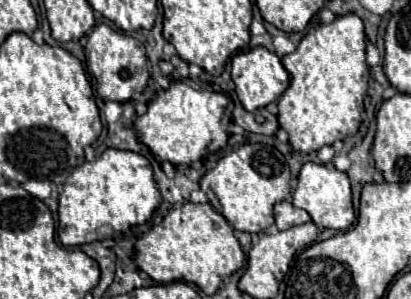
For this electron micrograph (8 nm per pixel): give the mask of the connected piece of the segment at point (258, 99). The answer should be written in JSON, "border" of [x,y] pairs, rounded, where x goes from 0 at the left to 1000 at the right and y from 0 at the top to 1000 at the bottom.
{"border":[[[628,154],[628,161],[594,167],[594,174],[584,174],[584,181],[574,181],[564,194],[564,268],[574,281],[574,314],[579,314],[584,341],[589,341],[589,355],[603,375],[618,375],[618,368],[642,361],[657,341],[672,341],[681,328],[681,314],[706,281],[706,247],[686,221],[681,194],[667,174]]]}

